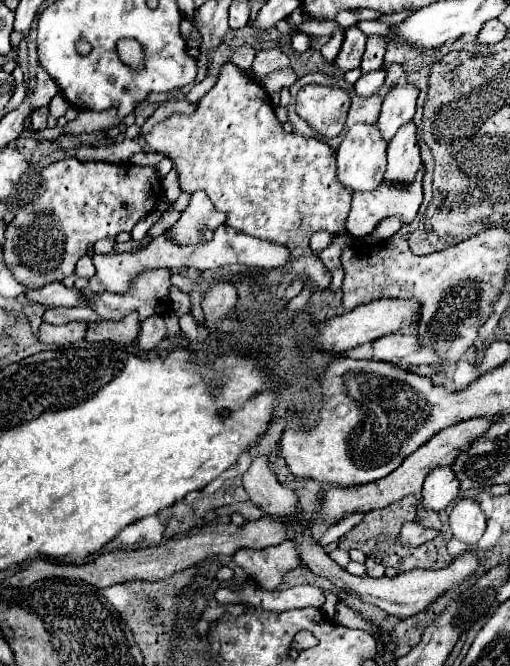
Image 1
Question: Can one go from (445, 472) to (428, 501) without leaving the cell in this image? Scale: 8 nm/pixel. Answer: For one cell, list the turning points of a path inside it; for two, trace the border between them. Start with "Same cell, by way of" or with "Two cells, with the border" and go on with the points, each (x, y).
Same cell, by way of (439, 489)

